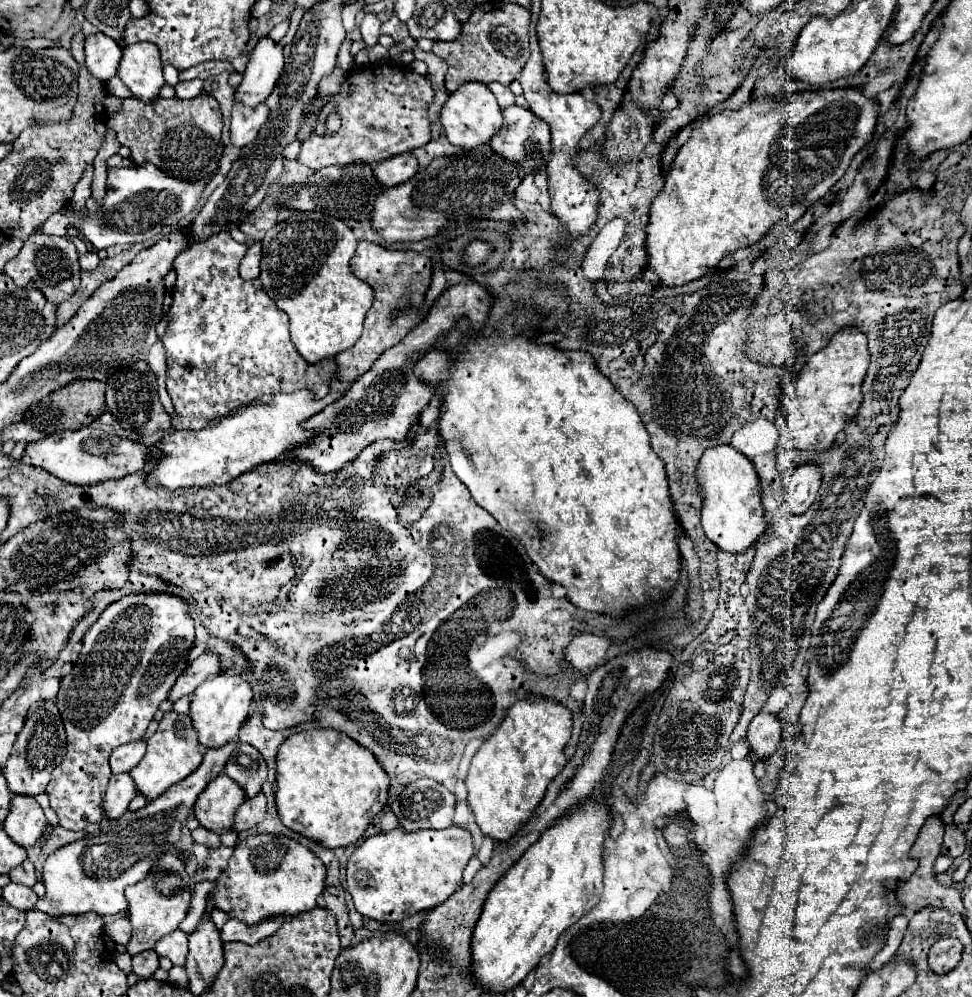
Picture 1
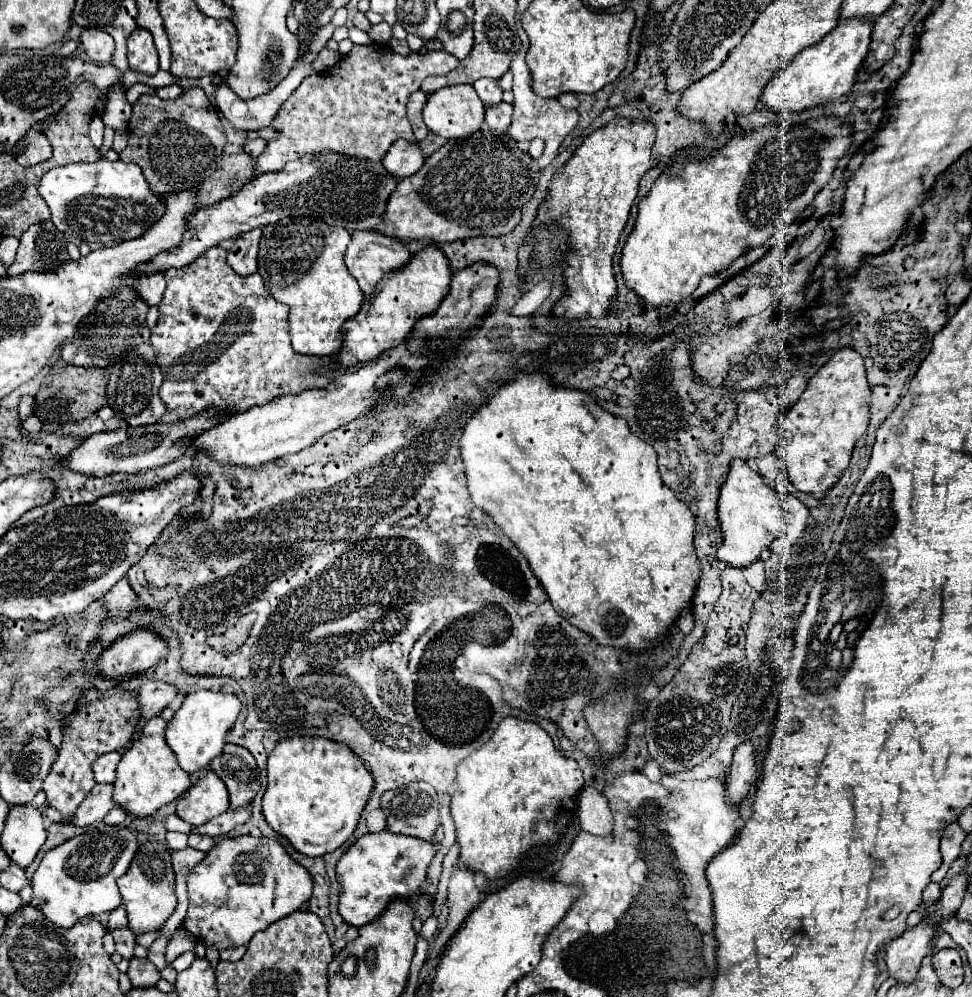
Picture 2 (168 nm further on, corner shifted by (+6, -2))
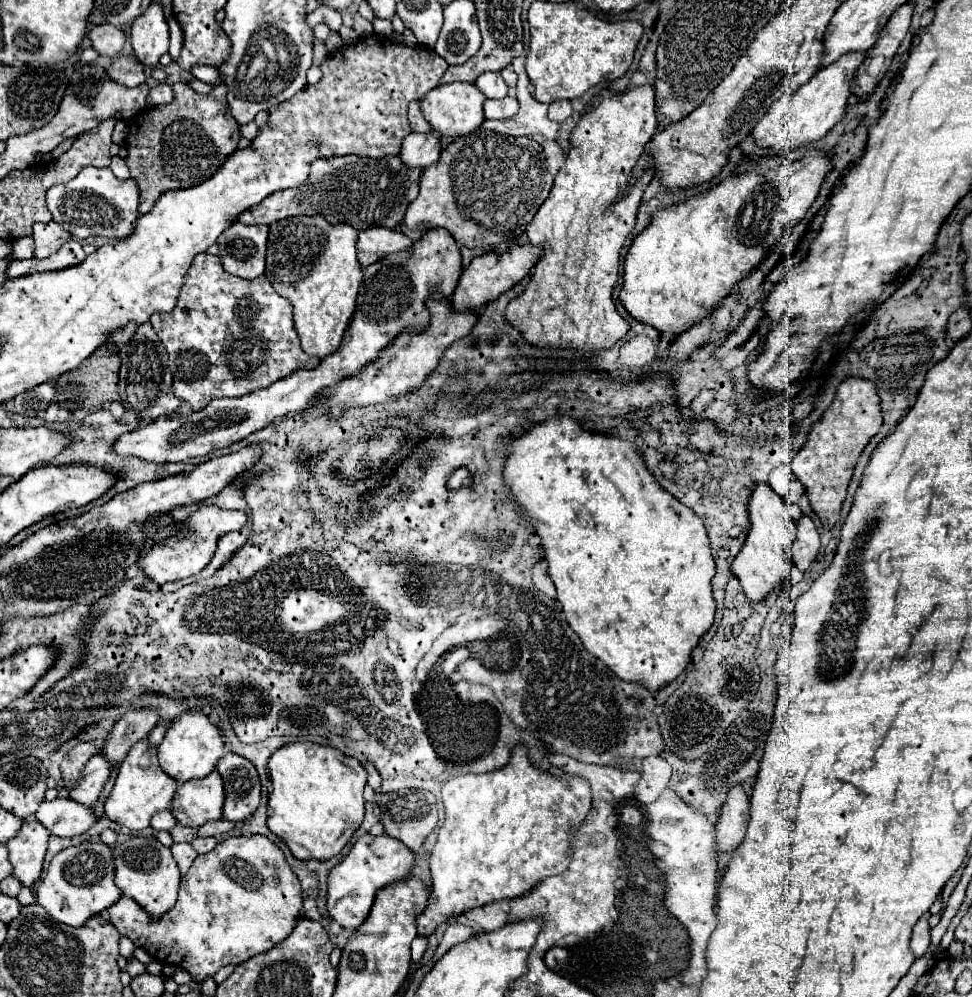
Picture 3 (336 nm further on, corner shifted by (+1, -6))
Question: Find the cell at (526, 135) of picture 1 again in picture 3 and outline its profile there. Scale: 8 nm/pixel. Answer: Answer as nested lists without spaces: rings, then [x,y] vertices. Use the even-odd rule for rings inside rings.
[[[513,97],[485,101],[485,117],[487,119],[509,119],[517,113],[517,109],[519,109],[519,103]]]

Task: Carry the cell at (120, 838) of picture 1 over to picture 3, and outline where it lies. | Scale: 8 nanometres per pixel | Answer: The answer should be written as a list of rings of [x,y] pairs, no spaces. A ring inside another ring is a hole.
[[[85,841],[63,849],[51,859],[47,873],[37,885],[37,903],[59,923],[81,927],[89,917],[99,915],[121,897],[117,885],[113,883],[113,873],[115,867],[111,847],[101,841]]]

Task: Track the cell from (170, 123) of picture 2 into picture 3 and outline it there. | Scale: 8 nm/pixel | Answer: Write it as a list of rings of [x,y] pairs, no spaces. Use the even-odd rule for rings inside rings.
[[[173,83],[173,101],[167,105],[157,105],[141,111],[129,121],[129,133],[125,139],[129,157],[127,167],[131,169],[131,177],[139,185],[139,213],[145,215],[161,193],[169,189],[187,189],[207,181],[223,161],[237,149],[239,143],[239,123],[227,113],[227,85],[215,85],[207,95],[195,93],[187,83]]]

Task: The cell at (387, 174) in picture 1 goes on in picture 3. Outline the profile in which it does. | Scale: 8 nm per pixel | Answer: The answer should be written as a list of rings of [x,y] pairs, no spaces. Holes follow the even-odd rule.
[[[409,133],[403,139],[403,147],[401,147],[401,161],[407,167],[429,167],[431,163],[435,163],[441,155],[441,141],[435,133],[427,133],[427,135],[417,135],[417,133]]]

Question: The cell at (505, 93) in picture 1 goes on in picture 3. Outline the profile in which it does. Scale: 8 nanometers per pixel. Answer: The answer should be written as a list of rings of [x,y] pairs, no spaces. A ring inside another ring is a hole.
[[[487,71],[487,73],[481,73],[475,81],[475,85],[485,93],[485,97],[489,99],[503,99],[507,95],[507,85],[501,77],[501,73],[495,73],[495,71]]]

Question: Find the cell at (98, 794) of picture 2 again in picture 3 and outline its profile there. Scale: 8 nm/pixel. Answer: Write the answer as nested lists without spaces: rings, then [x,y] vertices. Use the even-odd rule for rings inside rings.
[[[57,797],[55,801],[43,801],[43,805],[39,805],[35,813],[35,819],[41,821],[41,825],[45,825],[45,829],[57,837],[81,835],[97,823],[91,807],[69,801],[65,797]]]

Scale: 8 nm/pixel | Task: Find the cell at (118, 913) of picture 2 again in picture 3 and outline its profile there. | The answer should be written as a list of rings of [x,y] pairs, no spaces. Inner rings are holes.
[[[239,835],[223,839],[213,851],[199,855],[189,867],[185,879],[181,881],[177,903],[167,915],[159,917],[159,921],[151,921],[135,901],[129,897],[121,897],[115,905],[111,905],[109,917],[117,931],[133,941],[135,947],[145,949],[155,961],[163,965],[175,965],[191,975],[195,981],[205,981],[213,977],[225,965],[239,965],[253,955],[267,953],[279,941],[283,941],[293,925],[301,917],[301,887],[295,873],[289,869],[281,849],[271,843],[271,839],[263,835]]]

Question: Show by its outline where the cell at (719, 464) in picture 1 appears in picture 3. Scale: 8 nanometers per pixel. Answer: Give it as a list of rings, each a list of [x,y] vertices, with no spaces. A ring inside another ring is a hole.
[[[757,485],[751,501],[749,501],[749,519],[751,529],[747,535],[747,541],[739,555],[735,557],[731,571],[739,579],[745,595],[749,601],[765,601],[769,593],[773,593],[779,585],[791,583],[791,563],[793,553],[791,545],[795,541],[795,523],[789,515],[789,503],[783,501],[769,485]]]

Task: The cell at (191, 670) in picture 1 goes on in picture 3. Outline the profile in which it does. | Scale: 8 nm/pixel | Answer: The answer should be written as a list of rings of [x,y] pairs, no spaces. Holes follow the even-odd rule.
[[[139,709],[139,711],[127,711],[125,717],[115,725],[111,735],[103,743],[103,757],[115,769],[123,757],[127,757],[129,749],[137,743],[143,741],[151,729],[157,725],[157,713],[149,709]]]

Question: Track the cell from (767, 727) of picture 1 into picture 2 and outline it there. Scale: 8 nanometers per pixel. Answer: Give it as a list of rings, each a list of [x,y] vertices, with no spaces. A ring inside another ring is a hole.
[[[746,739],[736,747],[732,767],[730,767],[730,773],[726,777],[730,801],[734,801],[738,805],[748,795],[748,791],[752,791],[756,779],[758,779],[756,747],[750,739]]]

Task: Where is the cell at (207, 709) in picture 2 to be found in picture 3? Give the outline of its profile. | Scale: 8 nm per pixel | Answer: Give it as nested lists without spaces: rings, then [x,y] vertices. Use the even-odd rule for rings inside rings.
[[[187,711],[169,725],[161,745],[157,747],[157,757],[159,757],[161,769],[167,775],[171,775],[171,779],[185,783],[189,779],[201,779],[201,777],[209,775],[215,769],[217,761],[223,757],[223,747],[225,745],[223,745],[219,727],[213,725],[207,715]]]

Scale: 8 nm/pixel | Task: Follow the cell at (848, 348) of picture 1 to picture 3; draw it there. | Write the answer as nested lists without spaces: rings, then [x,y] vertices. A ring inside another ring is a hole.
[[[849,377],[839,385],[831,407],[825,411],[821,421],[813,425],[803,449],[795,455],[793,471],[803,483],[811,509],[825,529],[831,529],[837,523],[857,459],[865,451],[867,443],[881,431],[881,425],[883,415],[875,387],[859,377]]]

